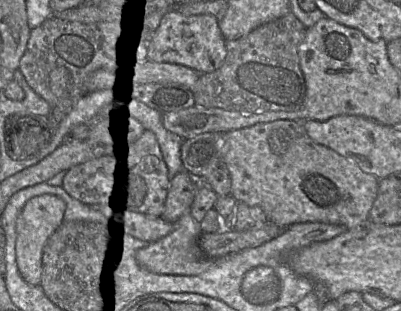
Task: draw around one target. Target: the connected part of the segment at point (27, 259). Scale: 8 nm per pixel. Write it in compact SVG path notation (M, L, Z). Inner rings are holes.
M54 195L31 198L24 206L16 222L16 263L22 278L31 285L41 283L43 248L49 237L64 221L66 205Z

